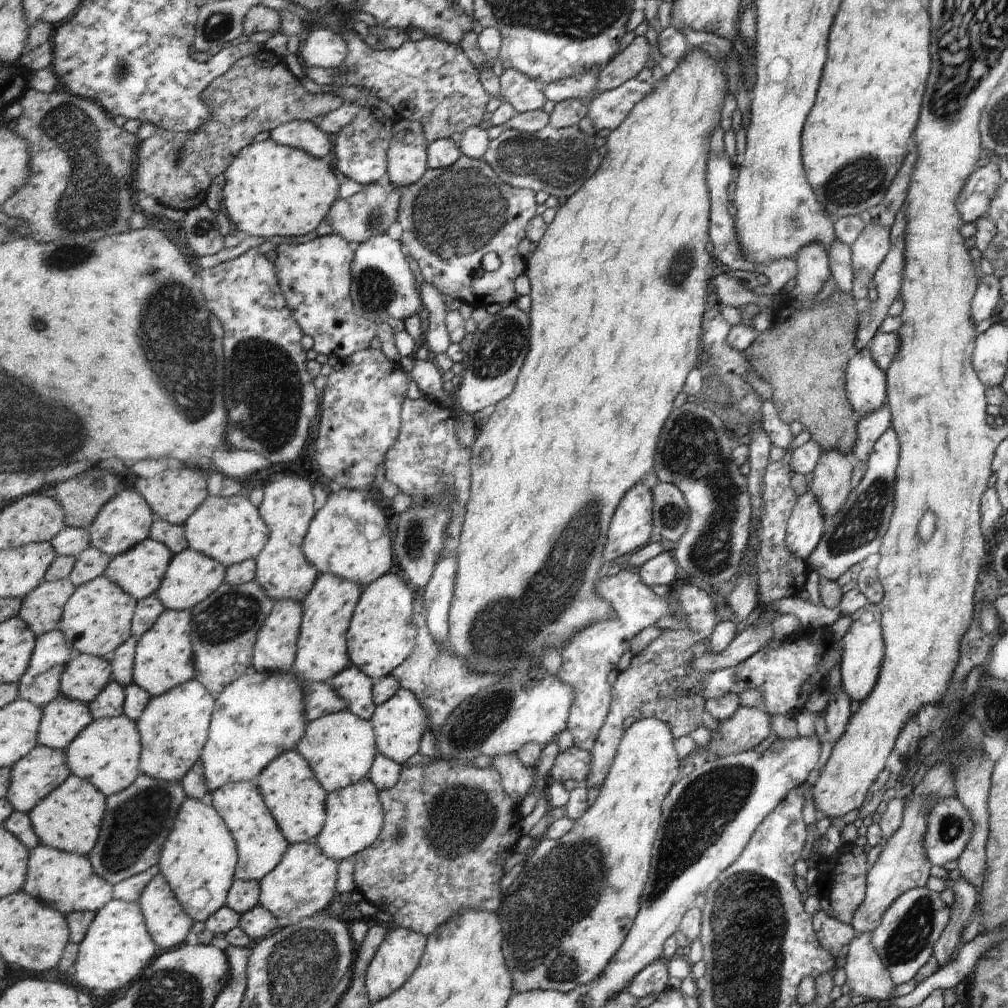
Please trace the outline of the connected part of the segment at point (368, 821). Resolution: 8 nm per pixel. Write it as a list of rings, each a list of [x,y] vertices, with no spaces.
[[[369,777],[343,790],[328,793],[326,806],[328,817],[315,842],[329,858],[337,862],[349,860],[369,846],[373,846],[381,836],[384,829],[384,806],[381,804],[380,790]]]

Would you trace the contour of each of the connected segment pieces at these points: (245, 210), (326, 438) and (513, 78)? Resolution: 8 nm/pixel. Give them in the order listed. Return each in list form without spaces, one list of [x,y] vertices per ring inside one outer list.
[[[272,137],[244,148],[231,166],[224,172],[226,183],[224,188],[223,206],[228,218],[234,222],[239,231],[248,235],[261,237],[303,236],[319,228],[319,224],[328,217],[329,210],[339,196],[339,178],[331,172],[329,163],[313,154],[291,146],[275,142]]]
[[[365,349],[338,360],[321,391],[320,424],[314,446],[315,460],[327,481],[353,490],[367,489],[377,476],[379,464],[384,464],[389,450],[397,444],[403,426],[402,409],[411,379],[398,362],[393,362],[380,349]]]
[[[509,68],[499,78],[505,101],[511,102],[517,113],[541,110],[551,106],[543,92],[541,82],[525,76],[523,72]]]

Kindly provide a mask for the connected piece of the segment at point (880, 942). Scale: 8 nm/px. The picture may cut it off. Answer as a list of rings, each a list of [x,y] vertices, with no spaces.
[[[927,887],[907,889],[883,913],[877,928],[871,931],[871,945],[893,984],[911,980],[932,955],[933,944],[949,920],[950,909],[939,898],[939,893]]]

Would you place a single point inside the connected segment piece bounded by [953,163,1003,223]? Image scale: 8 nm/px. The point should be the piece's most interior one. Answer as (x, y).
(972, 202)

